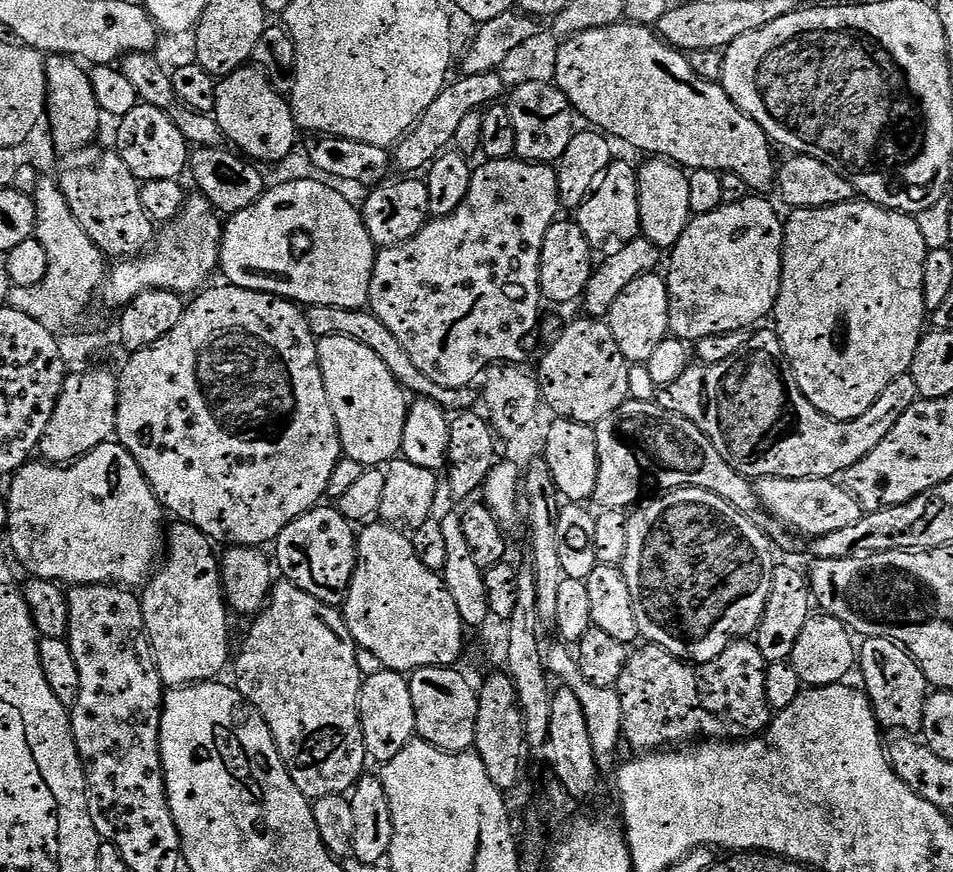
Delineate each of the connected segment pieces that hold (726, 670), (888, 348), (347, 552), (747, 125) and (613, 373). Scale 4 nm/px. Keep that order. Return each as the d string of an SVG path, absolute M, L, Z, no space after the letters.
M751 639L735 640L722 654L718 654L718 658L705 664L680 660L657 644L645 643L643 647L637 647L629 655L618 685L624 715L622 736L627 743L629 740L636 748L660 750L668 745L695 741L692 739L699 732L705 732L708 738L751 738L767 729L770 707L766 692L766 661Z
M853 198L844 201L843 204L830 204L827 208L798 208L791 215L792 217L787 217L784 226L784 273L780 275L780 293L774 309L777 332L775 335L792 363L802 394L806 394L809 402L832 420L853 420L866 414L866 410L874 406L882 390L886 390L890 382L894 382L894 378L905 375L912 367L914 354L920 345L920 337L926 328L922 274L930 250L922 238L920 222L915 215L885 208L867 198Z
M317 506L311 508L309 512L303 512L299 518L290 521L280 535L274 541L276 548L276 558L274 564L278 569L279 575L285 580L289 580L294 586L306 590L306 594L314 594L322 602L333 606L340 606L344 603L345 596L348 595L348 587L352 584L352 576L356 572L356 557L358 555L358 536L354 531L353 525L340 512L339 507L324 508Z
M619 22L617 24L602 26L601 28L588 29L585 32L575 33L573 34L573 36L567 37L567 39L565 39L563 43L559 45L559 48L557 50L557 68L556 68L556 77L554 80L555 80L555 83L560 85L560 88L562 89L562 91L564 91L564 93L568 95L568 100L570 101L570 103L572 103L573 109L575 109L575 111L579 113L581 117L582 115L584 115L586 119L593 120L593 122L596 123L593 125L595 125L597 129L603 130L605 133L611 134L613 137L615 137L617 141L619 141L618 139L625 140L626 143L633 144L634 147L641 148L641 150L644 152L652 152L648 154L655 154L657 157L660 157L660 158L669 158L670 160L674 161L675 163L683 166L685 169L688 169L688 170L695 170L698 168L711 168L721 174L727 174L727 172L733 172L734 175L741 176L741 178L744 179L745 182L748 183L750 187L752 187L752 188L749 188L752 190L764 190L760 188L768 188L771 186L771 184L773 187L774 181L777 179L778 164L777 164L777 161L775 162L772 161L773 145L770 143L769 136L767 135L767 133L764 132L761 124L759 124L757 120L753 120L752 117L748 116L747 113L745 113L737 104L735 104L735 102L731 99L731 97L728 96L728 91L724 89L723 84L719 82L704 80L698 74L696 74L690 66L690 62L688 61L687 55L685 55L683 51L675 50L674 46L670 45L670 43L668 43L668 41L665 40L664 37L660 35L660 33L658 33L653 27L650 27L647 24L634 24L631 22Z
M583 319L566 325L564 333L543 353L543 356L548 359L548 384L542 389L542 400L547 407L549 404L556 411L557 417L595 426L602 418L617 412L629 400L628 371L630 371L630 365L622 354L622 350L618 350L618 342L614 342L614 334L610 330L607 319Z

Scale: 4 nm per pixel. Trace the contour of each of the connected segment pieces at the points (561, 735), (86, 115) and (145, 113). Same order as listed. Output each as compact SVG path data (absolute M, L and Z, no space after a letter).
M561 687L554 694L551 722L546 743L546 751L554 768L555 779L575 801L590 797L598 788L599 768L593 754L593 744L590 742L588 720L584 707L578 702L572 688Z
M49 55L46 60L48 66L48 103L46 105L46 120L52 123L52 136L64 147L64 150L87 148L92 144L96 131L100 128L100 116L102 109L96 101L96 95L92 89L92 77L87 71L79 68L81 65L75 59L67 56Z
M137 102L125 116L119 117L118 124L120 124L120 129L116 132L114 148L124 159L126 166L130 166L130 170L137 180L141 182L145 180L175 180L183 177L183 172L185 175L190 164L190 143L183 136L176 121L172 120L158 106Z

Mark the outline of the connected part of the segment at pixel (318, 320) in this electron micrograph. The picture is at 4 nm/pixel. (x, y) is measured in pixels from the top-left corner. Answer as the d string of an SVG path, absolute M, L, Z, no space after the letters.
M312 306L307 309L306 315L312 335L317 338L337 334L339 336L349 336L366 346L370 346L370 350L374 350L374 354L378 354L378 358L382 358L382 362L386 362L386 370L390 370L390 374L394 374L396 381L409 393L420 392L416 394L433 400L435 404L440 405L445 410L468 410L473 407L474 404L472 403L475 400L477 403L477 393L475 396L471 387L443 388L434 382L430 382L430 378L426 378L426 374L422 374L422 370L418 370L418 366L414 366L414 362L410 362L410 354L406 354L406 350L402 350L398 338L394 338L394 334L390 334L390 330L371 310Z

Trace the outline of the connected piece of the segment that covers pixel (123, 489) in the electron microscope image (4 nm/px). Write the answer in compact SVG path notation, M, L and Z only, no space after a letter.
M119 442L100 443L104 444L97 448L89 447L79 460L67 466L51 462L29 462L11 477L12 489L6 492L7 547L15 563L20 563L29 572L29 577L52 580L64 586L109 582L116 586L132 586L128 584L143 585L149 579L161 555L162 541L166 536L165 509L161 508L150 482L146 482L138 462L123 445Z

